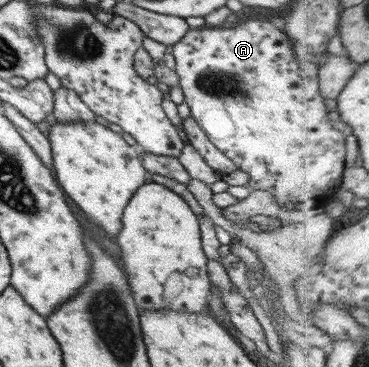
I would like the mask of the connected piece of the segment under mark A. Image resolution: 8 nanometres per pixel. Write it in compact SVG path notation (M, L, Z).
M278 19L275 23L245 21L245 23L241 23L237 27L231 27L231 29L214 29L206 26L191 29L169 49L174 57L174 72L178 77L178 86L183 92L184 102L188 105L190 116L193 117L201 131L205 133L207 139L225 157L229 158L237 169L249 175L249 180L245 185L249 191L253 189L267 191L267 193L271 193L273 201L277 201L277 205L289 210L325 209L327 204L335 199L334 195L342 187L344 171L346 170L347 145L345 145L345 136L347 130L328 109L328 101L323 99L322 91L319 91L319 67L317 67L317 62L311 63L311 58L308 60L300 59L293 53L289 38L285 37L285 33L279 29Z

